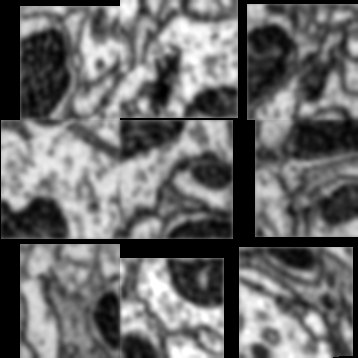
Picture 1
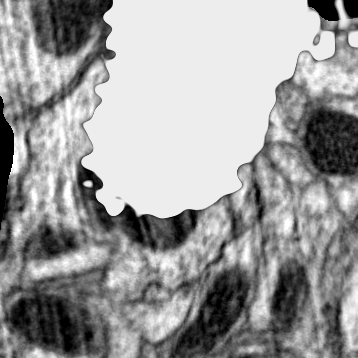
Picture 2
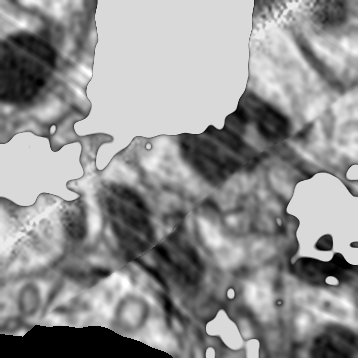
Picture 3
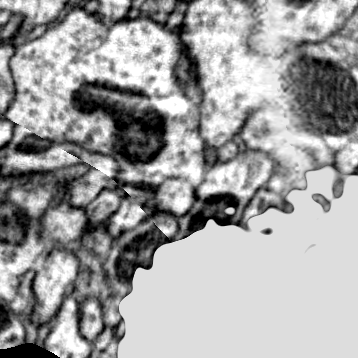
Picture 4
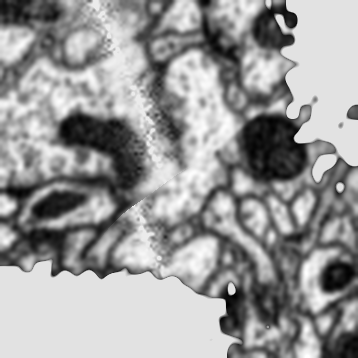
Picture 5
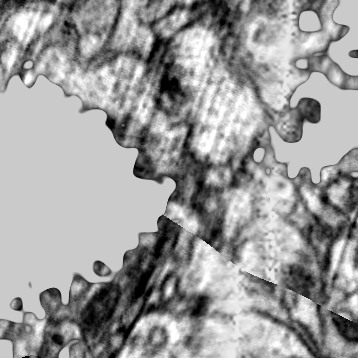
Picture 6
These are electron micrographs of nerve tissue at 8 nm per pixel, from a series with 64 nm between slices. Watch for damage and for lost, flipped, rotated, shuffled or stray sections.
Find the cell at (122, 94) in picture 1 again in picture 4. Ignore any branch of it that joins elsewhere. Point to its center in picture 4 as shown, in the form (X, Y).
(267, 134)

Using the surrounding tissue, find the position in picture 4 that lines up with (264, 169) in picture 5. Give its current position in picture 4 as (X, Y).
(317, 122)

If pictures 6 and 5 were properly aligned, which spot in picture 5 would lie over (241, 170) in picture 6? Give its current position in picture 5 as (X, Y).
(202, 227)

